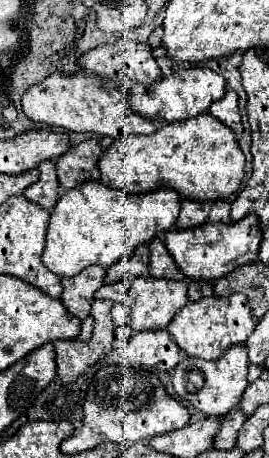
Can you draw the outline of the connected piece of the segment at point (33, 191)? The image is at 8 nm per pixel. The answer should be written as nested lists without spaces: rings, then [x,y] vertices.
[[[42,161],[42,165],[38,165],[40,171],[40,179],[24,189],[26,199],[30,199],[32,203],[38,203],[42,207],[46,207],[48,211],[52,211],[52,207],[56,205],[62,189],[54,171],[54,161]]]

